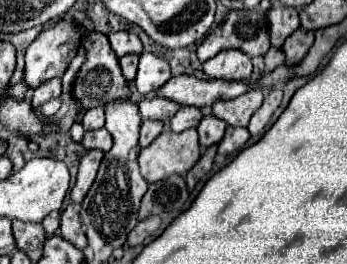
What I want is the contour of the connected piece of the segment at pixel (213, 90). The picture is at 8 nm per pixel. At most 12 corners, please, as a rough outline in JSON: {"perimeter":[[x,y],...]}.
{"perimeter":[[172,76],[158,96],[212,106],[246,94],[244,82]]}

